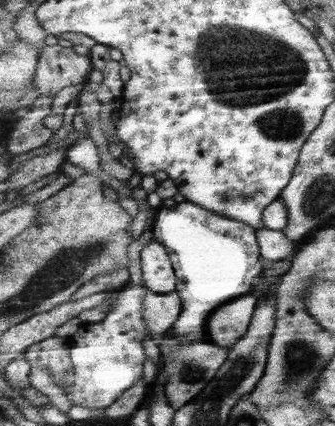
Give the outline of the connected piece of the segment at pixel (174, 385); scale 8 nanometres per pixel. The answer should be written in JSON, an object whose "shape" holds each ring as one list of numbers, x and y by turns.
{"shape":[[171,329,165,333,165,338,160,344,161,355,164,358,164,370,169,374,169,383,166,386,166,395,169,403,176,409,185,407,189,401,206,389,213,382,223,363,229,359,233,346,223,347,211,341,177,341,175,331]]}

